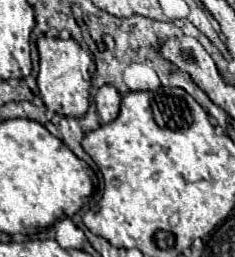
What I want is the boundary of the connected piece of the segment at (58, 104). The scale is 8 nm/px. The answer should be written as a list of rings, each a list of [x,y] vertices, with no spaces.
[[[42,36],[37,41],[40,52],[40,72],[37,86],[40,88],[40,98],[46,108],[68,118],[82,118],[90,106],[90,78],[96,70],[92,56],[80,48],[80,44],[72,38],[46,38]]]

